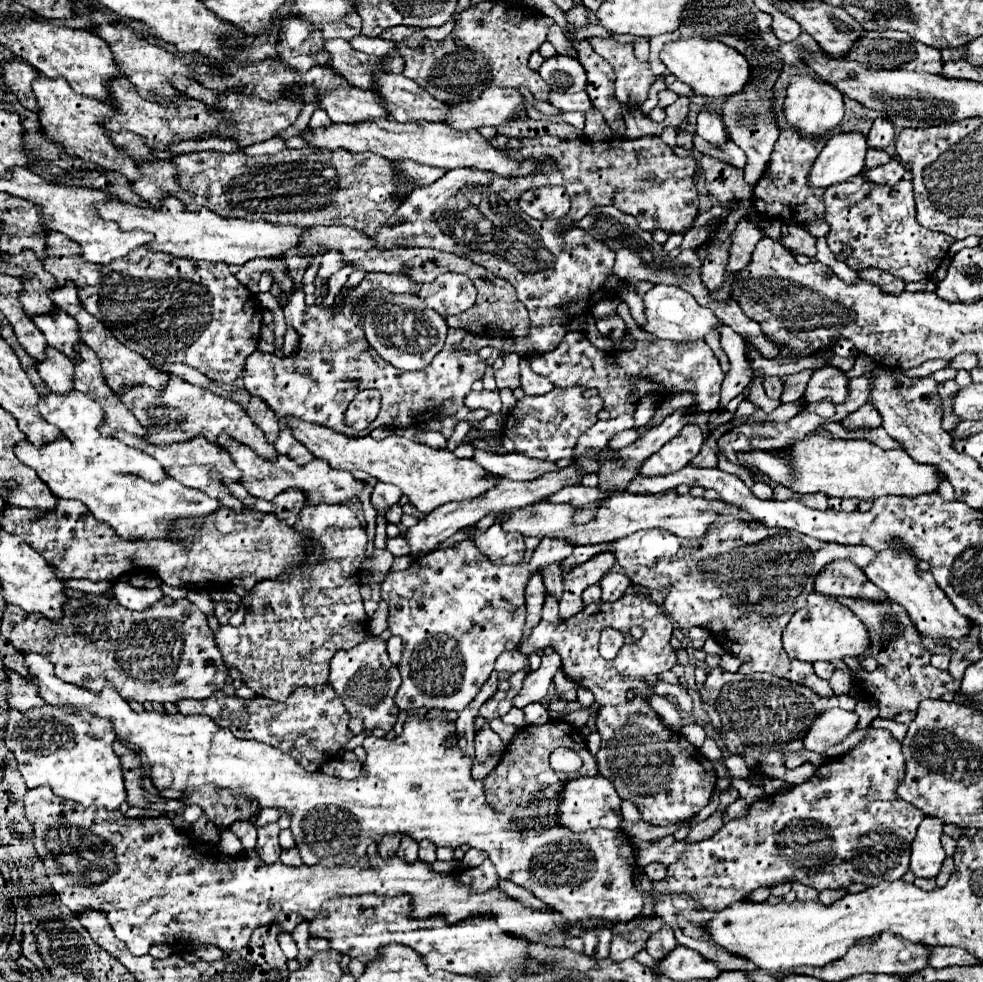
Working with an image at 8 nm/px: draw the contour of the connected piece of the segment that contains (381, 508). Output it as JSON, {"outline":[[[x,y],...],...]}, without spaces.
{"outline":[[[378,482],[372,490],[372,504],[378,512],[386,512],[392,504],[396,504],[400,500],[402,492],[400,488],[392,486],[392,484],[384,484],[384,482]]]}

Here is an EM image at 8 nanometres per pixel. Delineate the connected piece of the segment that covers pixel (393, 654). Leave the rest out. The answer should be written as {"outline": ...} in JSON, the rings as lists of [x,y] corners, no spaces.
{"outline":[[[392,636],[388,640],[388,654],[390,654],[392,664],[398,664],[400,662],[400,656],[402,656],[402,640],[398,636]]]}

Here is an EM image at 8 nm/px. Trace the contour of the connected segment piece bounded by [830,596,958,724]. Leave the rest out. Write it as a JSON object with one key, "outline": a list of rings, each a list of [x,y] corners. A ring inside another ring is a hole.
{"outline":[[[830,596],[838,604],[850,608],[868,628],[872,648],[868,648],[868,654],[874,656],[880,664],[876,672],[862,672],[860,668],[850,668],[856,676],[860,694],[864,692],[866,698],[876,700],[880,708],[880,718],[910,724],[916,718],[916,708],[922,700],[938,700],[944,692],[958,692],[958,682],[946,672],[938,670],[930,664],[930,652],[924,648],[920,632],[916,632],[916,626],[912,624],[908,612],[900,608],[894,600],[852,600],[846,596]]]}

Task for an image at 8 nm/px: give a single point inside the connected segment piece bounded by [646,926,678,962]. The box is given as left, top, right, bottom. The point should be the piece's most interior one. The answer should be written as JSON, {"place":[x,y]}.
{"place":[661,945]}

